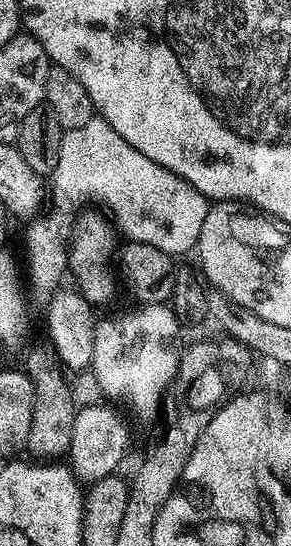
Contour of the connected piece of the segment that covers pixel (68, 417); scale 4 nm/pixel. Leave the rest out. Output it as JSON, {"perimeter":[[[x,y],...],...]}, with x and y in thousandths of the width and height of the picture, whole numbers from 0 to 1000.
{"perimeter":[[[120,645],[93,659],[86,681],[103,692],[120,712],[120,738],[113,740],[113,762],[100,777],[100,799],[86,811],[89,822],[107,822],[134,842],[203,842],[244,822],[251,806],[251,769],[265,738],[230,709],[230,696],[216,689],[220,679],[179,647]]]}

